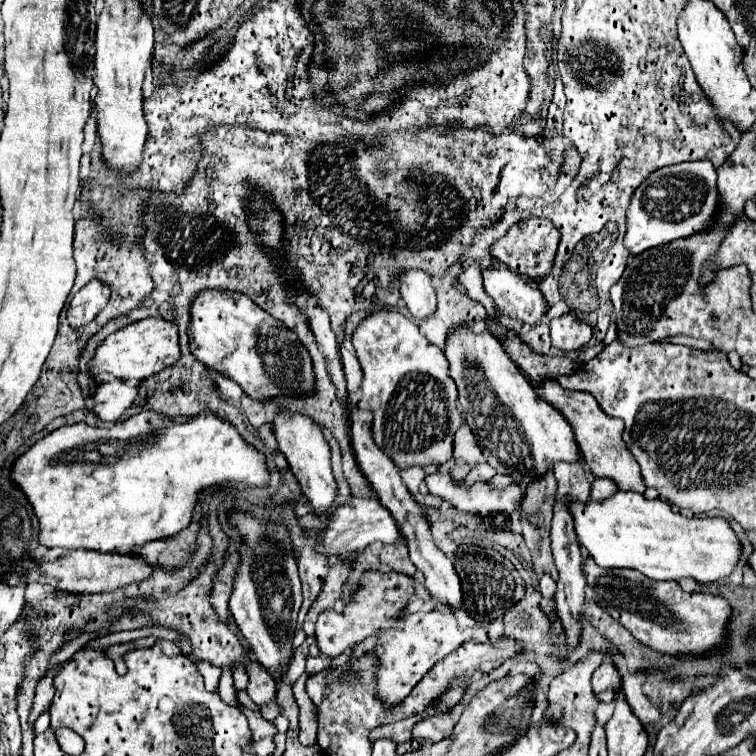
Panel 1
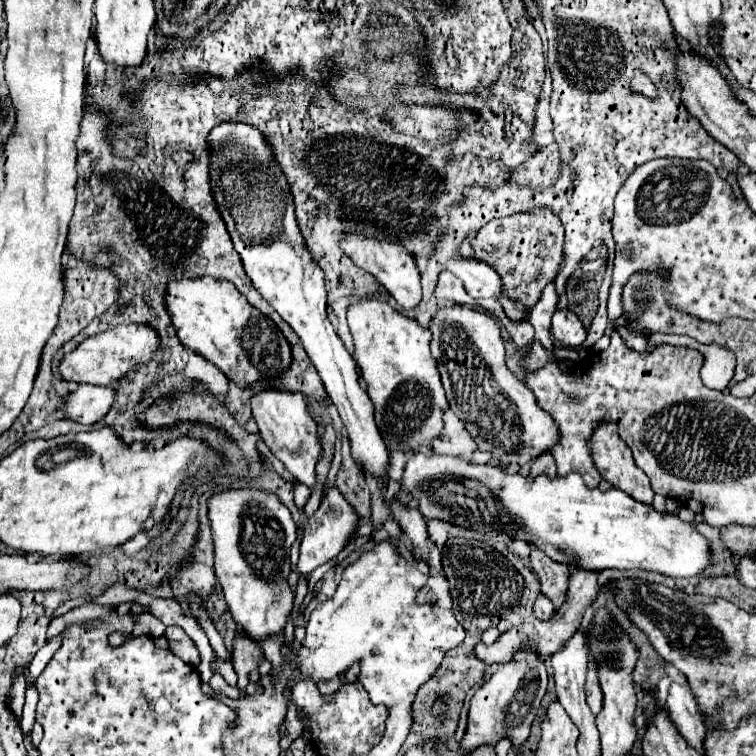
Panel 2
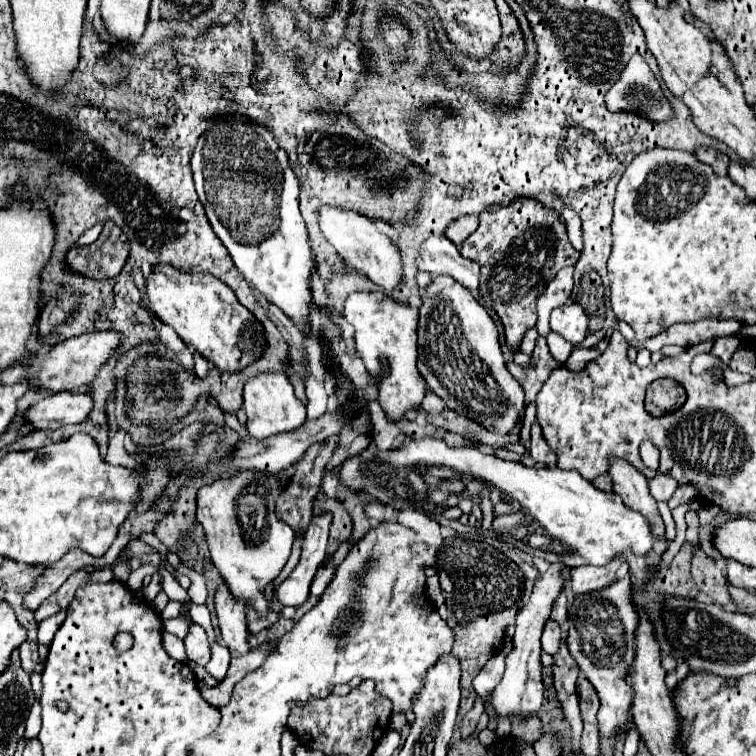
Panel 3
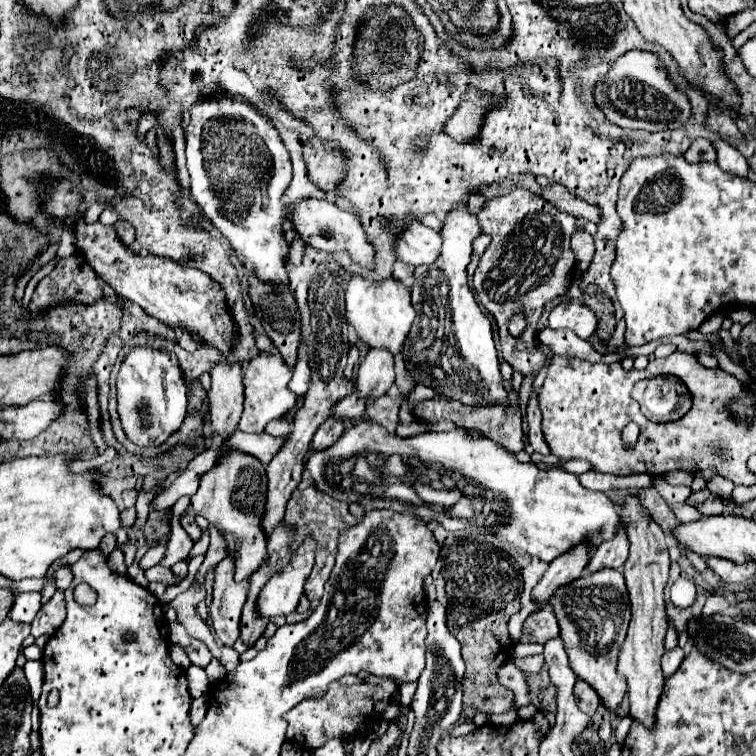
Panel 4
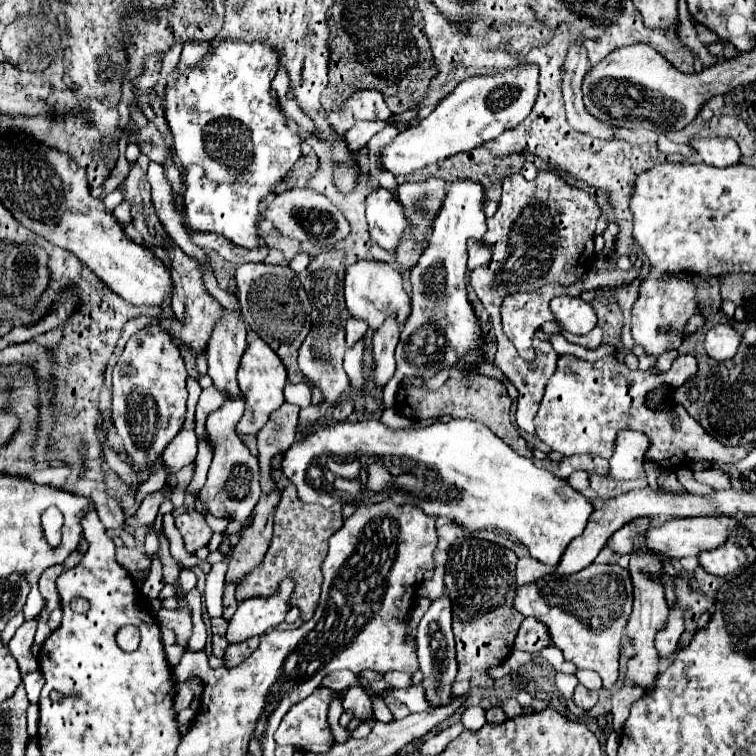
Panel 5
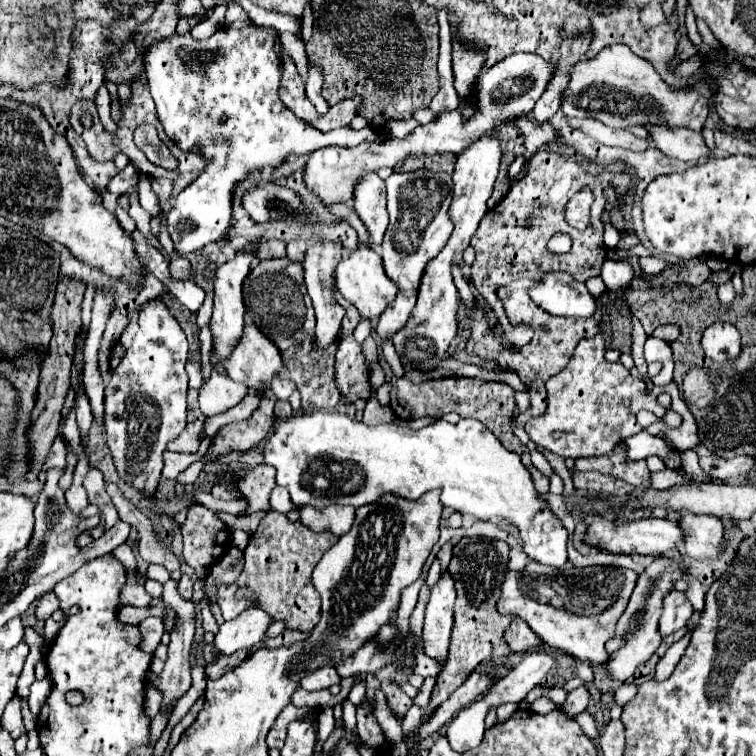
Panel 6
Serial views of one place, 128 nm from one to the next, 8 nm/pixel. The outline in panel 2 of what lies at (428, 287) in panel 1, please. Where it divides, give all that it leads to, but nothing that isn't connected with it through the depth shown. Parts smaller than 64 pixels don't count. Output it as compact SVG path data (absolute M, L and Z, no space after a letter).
M346 236L346 240L342 240L340 246L360 268L374 274L402 308L414 310L420 304L420 300L422 300L420 270L416 268L414 258L408 256L408 252L404 252L404 248L396 248L396 244L388 244L388 242L364 240L364 236Z

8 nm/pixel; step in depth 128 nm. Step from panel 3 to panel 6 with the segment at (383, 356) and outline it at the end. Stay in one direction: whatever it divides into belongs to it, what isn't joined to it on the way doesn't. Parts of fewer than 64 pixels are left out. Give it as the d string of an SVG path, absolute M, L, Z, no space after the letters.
M360 246L354 254L350 254L350 258L342 260L340 266L336 266L336 284L338 284L338 292L350 304L354 304L358 308L358 312L368 320L380 318L380 314L388 308L388 304L398 294L396 284L388 278L386 270L384 270L382 258L368 246Z

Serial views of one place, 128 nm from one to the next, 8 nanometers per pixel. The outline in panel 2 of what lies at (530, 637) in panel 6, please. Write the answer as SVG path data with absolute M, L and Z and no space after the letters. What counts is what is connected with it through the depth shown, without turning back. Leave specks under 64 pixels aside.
M530 544L530 568L540 578L542 592L558 608L564 602L566 588L568 588L568 568L566 568L566 564L554 562L538 546Z

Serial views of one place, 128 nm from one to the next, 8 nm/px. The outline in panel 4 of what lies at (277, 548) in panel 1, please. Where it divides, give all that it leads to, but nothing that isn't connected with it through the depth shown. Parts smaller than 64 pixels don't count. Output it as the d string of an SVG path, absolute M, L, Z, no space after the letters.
M234 452L234 454L224 456L224 460L220 460L220 464L212 472L206 472L202 476L200 488L192 496L192 510L196 514L204 516L226 538L228 556L232 556L234 564L236 564L236 574L234 574L236 582L250 578L262 564L268 562L268 548L266 548L268 536L262 528L262 518L264 518L264 510L266 510L266 488L268 488L268 478L266 478L264 464L260 464L260 460L256 460L254 456L244 456L244 454Z

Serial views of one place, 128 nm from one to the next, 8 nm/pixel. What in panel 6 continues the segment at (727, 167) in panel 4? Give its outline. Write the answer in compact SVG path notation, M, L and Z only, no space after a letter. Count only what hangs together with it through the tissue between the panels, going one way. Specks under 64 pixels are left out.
M656 126L650 130L654 146L662 150L666 156L674 156L678 160L704 160L710 158L710 148L706 146L700 132L688 128L666 128Z

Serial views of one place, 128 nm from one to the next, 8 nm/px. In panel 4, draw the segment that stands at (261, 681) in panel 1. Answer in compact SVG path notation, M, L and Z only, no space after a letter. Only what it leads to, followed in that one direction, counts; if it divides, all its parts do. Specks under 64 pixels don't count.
M228 556L214 568L214 600L210 606L210 618L216 638L234 646L240 636L242 606L248 596L248 580L234 582L234 560Z

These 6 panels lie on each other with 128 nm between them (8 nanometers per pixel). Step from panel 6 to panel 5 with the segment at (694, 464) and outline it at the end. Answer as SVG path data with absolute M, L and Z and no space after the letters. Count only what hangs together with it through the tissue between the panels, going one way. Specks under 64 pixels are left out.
M700 471L693 474L694 479L717 490L727 490L731 488L731 481L728 474L722 471Z

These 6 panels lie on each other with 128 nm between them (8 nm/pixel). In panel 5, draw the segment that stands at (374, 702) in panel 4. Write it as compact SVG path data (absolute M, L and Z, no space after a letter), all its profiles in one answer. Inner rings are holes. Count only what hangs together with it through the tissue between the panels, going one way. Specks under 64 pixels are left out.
M388 672L388 674L384 674L384 680L386 680L392 688L408 688L408 686L410 686L410 678L412 678L412 676L408 676L408 674L404 674L404 672ZM316 688L316 692L312 692L312 696L300 700L298 704L294 704L288 714L284 716L284 720L280 722L280 728L276 730L276 744L280 746L294 746L298 750L308 750L308 752L326 752L332 744L334 744L334 736L332 736L332 728L328 722L328 708L330 702L338 698L340 702L344 700L344 692L336 692L332 688Z

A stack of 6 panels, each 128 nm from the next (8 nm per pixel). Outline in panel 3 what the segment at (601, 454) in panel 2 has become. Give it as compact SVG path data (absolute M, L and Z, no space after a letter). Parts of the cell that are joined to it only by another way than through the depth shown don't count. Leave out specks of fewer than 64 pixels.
M616 456L608 458L608 476L614 484L614 492L622 496L624 504L638 508L638 512L644 512L644 516L652 520L652 528L656 526L656 536L662 536L664 522L656 508L656 500L650 494L648 478L640 470L636 470L630 462Z

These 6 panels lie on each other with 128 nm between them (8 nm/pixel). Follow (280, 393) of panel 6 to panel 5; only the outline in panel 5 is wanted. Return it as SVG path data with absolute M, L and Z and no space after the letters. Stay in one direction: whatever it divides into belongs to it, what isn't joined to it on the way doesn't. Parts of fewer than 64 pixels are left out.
M288 382L284 388L284 396L286 396L286 402L298 404L300 408L310 406L310 402L312 402L312 392L310 392L308 384L290 384Z

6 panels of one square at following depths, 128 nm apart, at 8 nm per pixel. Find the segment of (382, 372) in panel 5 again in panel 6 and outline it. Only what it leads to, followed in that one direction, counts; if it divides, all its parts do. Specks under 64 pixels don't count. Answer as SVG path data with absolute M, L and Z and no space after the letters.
M394 172L386 180L388 188L388 212L390 224L382 242L382 260L388 276L400 288L396 300L384 310L380 322L376 326L376 334L380 342L392 340L394 334L404 328L414 310L420 276L424 272L424 264L432 260L448 242L452 234L452 222L448 220L448 206L452 202L452 178L446 172Z

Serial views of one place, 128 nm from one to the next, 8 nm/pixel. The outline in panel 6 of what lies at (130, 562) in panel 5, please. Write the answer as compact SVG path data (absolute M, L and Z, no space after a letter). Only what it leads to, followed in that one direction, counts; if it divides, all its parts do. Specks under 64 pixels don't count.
M150 564L148 567L148 578L158 580L160 583L165 583L170 579L170 574L163 566Z

